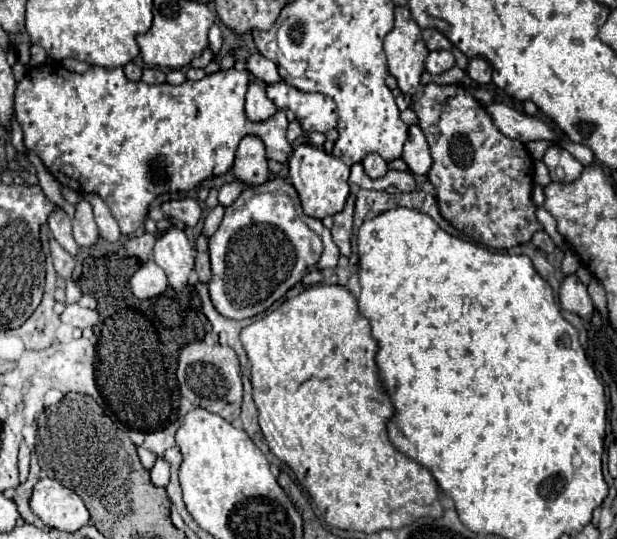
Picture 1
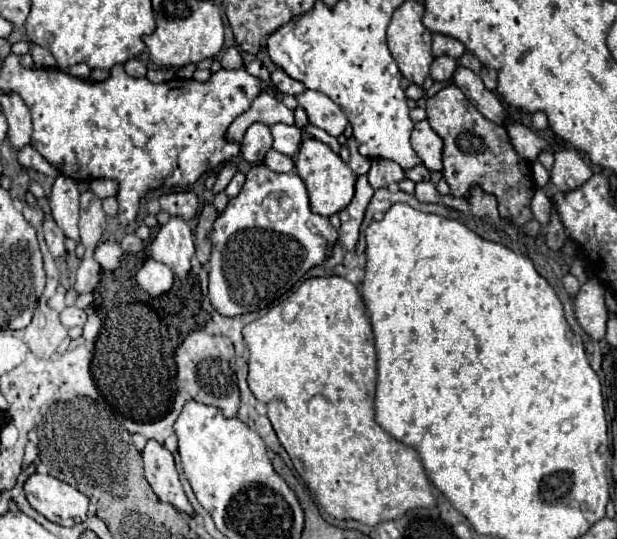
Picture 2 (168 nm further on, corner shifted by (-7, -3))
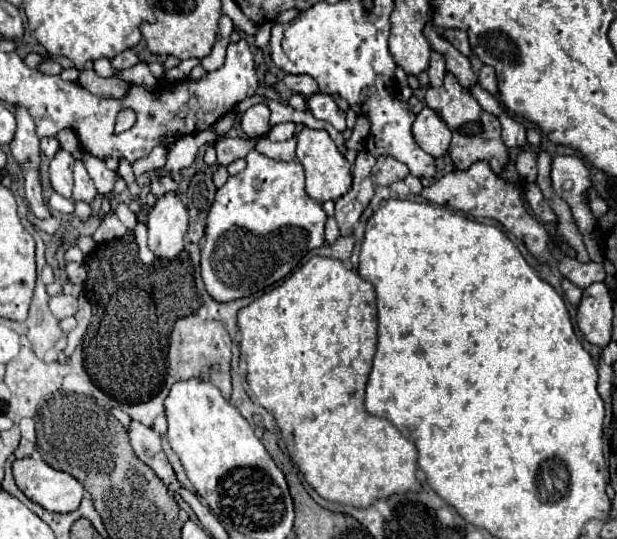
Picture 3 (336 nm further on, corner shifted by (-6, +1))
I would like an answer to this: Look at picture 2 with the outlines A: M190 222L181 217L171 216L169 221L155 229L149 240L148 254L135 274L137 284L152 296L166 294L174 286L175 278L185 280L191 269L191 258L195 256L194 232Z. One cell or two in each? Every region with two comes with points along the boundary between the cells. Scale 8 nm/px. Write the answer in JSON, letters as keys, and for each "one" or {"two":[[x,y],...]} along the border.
{"A":{"two":[[146,257],[162,262],[175,277]]}}

